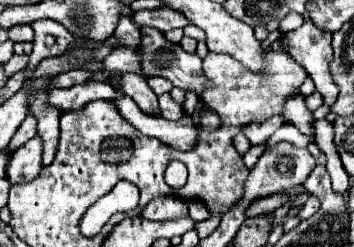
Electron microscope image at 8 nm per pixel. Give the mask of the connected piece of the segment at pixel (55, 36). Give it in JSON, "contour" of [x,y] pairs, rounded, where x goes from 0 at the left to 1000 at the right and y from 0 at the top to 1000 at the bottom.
{"contour":[[[110,81],[88,97],[93,130],[99,130],[99,162],[93,162],[93,211],[82,227],[76,275],[71,275],[71,332],[65,356],[82,356],[93,332],[93,283],[99,267],[127,243],[127,235],[155,235],[172,227],[184,211],[195,211],[206,186],[218,178],[218,154],[206,138],[189,138],[189,121],[178,121],[178,105],[167,105],[167,89],[144,89],[144,81]]]}

